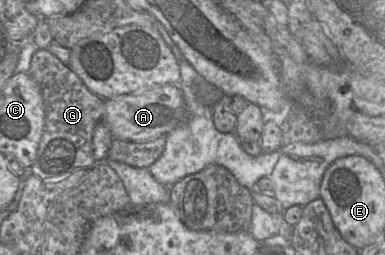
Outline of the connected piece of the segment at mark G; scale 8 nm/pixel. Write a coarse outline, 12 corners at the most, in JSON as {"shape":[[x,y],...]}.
{"shape":[[47,49],[29,73],[46,117],[32,174],[95,166],[105,100]]}

